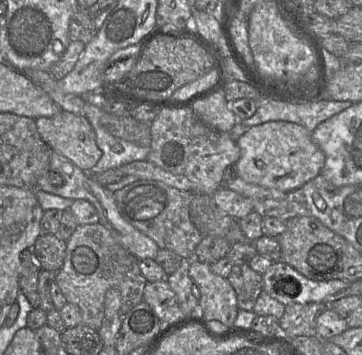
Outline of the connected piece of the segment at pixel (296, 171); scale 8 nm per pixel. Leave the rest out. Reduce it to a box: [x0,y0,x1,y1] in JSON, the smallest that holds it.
[236,121,324,192]

